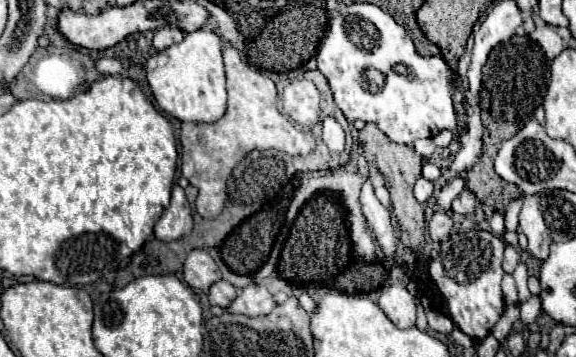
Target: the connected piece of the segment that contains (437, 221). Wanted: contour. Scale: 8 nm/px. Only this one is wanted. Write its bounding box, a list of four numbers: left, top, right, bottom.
[428,210,454,240]

